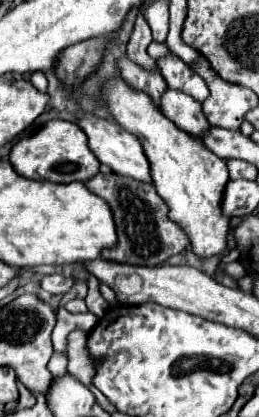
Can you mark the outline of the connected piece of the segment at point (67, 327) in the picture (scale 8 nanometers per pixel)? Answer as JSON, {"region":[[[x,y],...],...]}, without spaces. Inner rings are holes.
{"region":[[[62,306],[56,308],[56,328],[52,332],[52,342],[56,352],[66,352],[66,336],[78,328],[78,326],[96,326],[98,318],[90,312],[84,314],[72,314],[66,312]]]}

